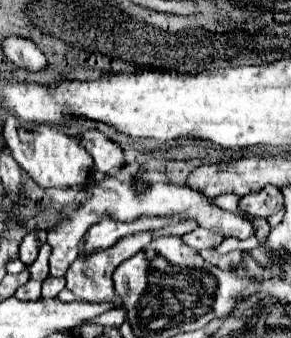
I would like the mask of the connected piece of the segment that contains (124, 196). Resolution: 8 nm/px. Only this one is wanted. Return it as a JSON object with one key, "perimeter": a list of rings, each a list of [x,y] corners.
{"perimeter":[[[104,177],[100,181],[94,181],[90,185],[92,195],[74,209],[72,217],[66,221],[60,221],[56,229],[48,231],[48,245],[50,245],[50,275],[64,277],[68,267],[80,257],[80,241],[84,233],[96,225],[102,217],[110,217],[114,221],[136,221],[140,217],[184,217],[194,219],[200,227],[206,227],[210,231],[216,231],[224,237],[236,237],[236,239],[248,239],[254,235],[254,225],[250,217],[240,213],[230,213],[220,207],[216,207],[212,201],[206,201],[198,191],[188,189],[184,185],[172,185],[172,183],[146,183],[146,189],[138,189],[136,181],[122,183],[114,177]]]}

